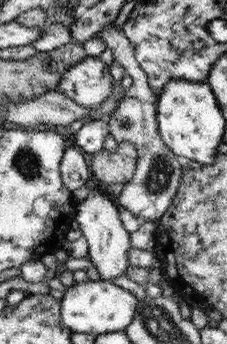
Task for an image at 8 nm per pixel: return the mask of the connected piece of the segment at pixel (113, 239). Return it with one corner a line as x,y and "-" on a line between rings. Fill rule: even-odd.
99,184
88,192
84,201
75,207
74,219
78,223
81,235
87,241
88,260
97,271
98,279
110,281
114,277
124,275
128,261
126,261
126,251
130,247
129,233
124,230
122,222
118,218
117,204
108,192
101,188

